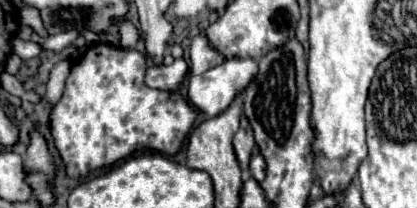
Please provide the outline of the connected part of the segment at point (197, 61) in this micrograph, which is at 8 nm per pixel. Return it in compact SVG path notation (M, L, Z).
M198 35L192 39L192 45L190 45L190 71L188 71L186 79L192 75L202 75L208 69L220 65L222 61L224 61L222 55L208 45L206 37Z

